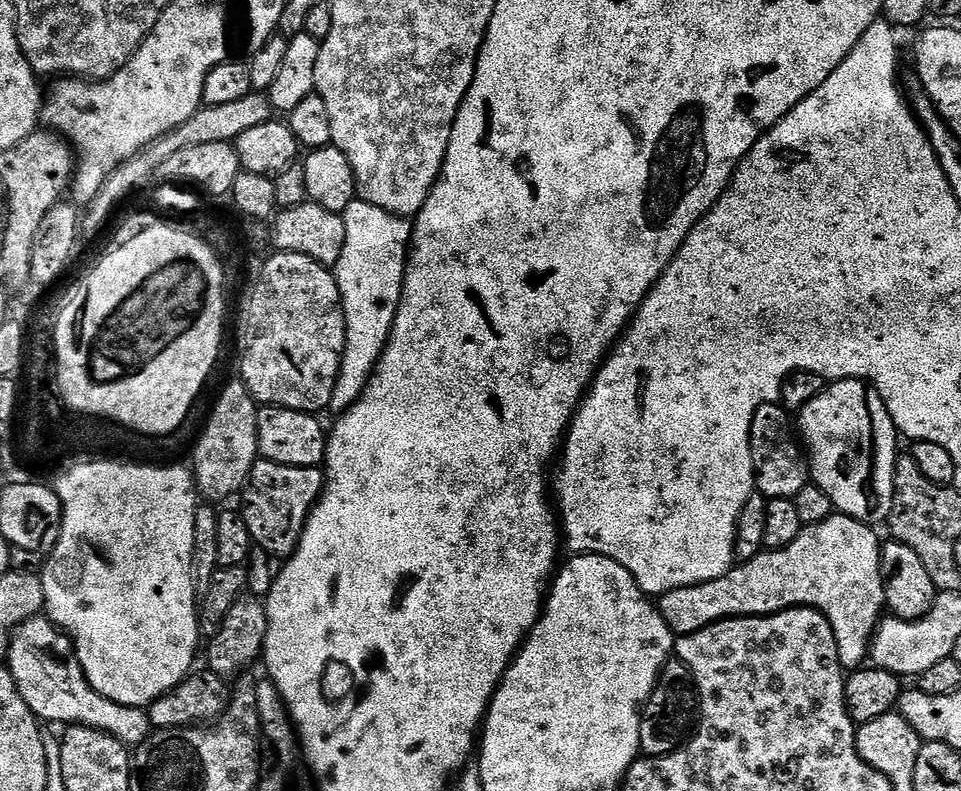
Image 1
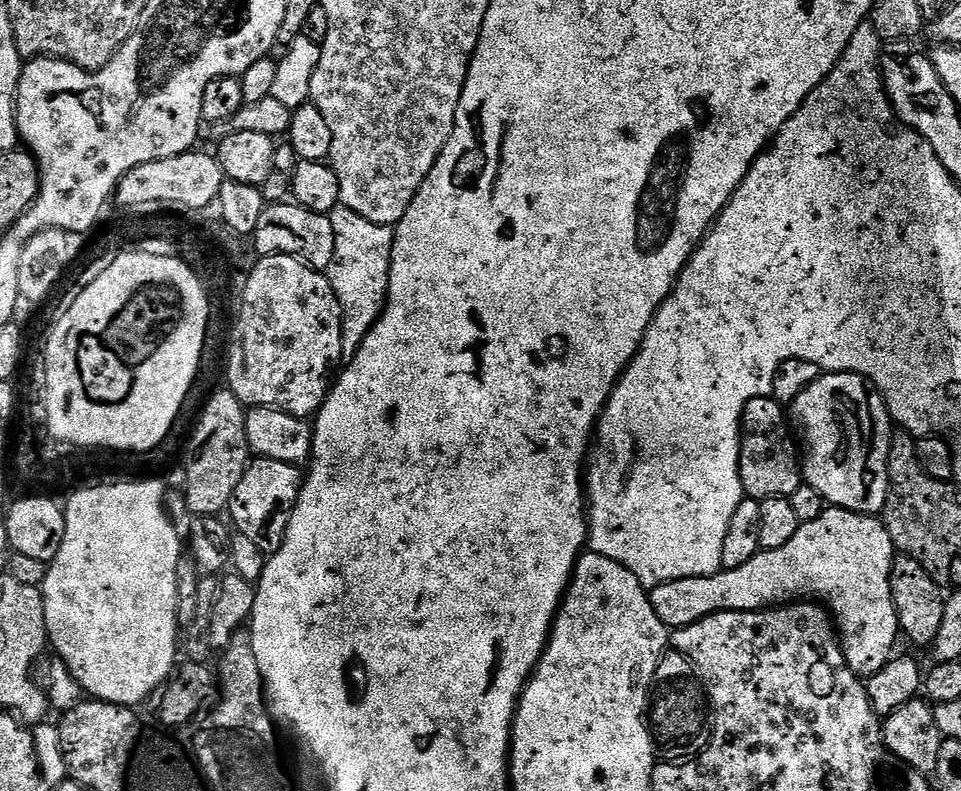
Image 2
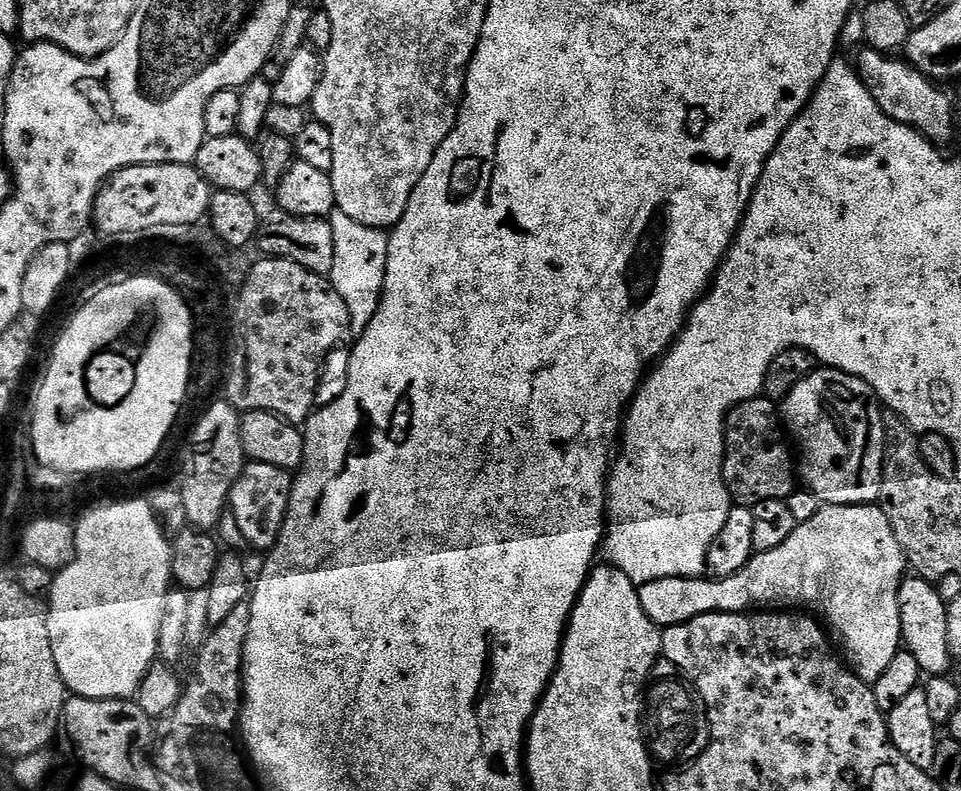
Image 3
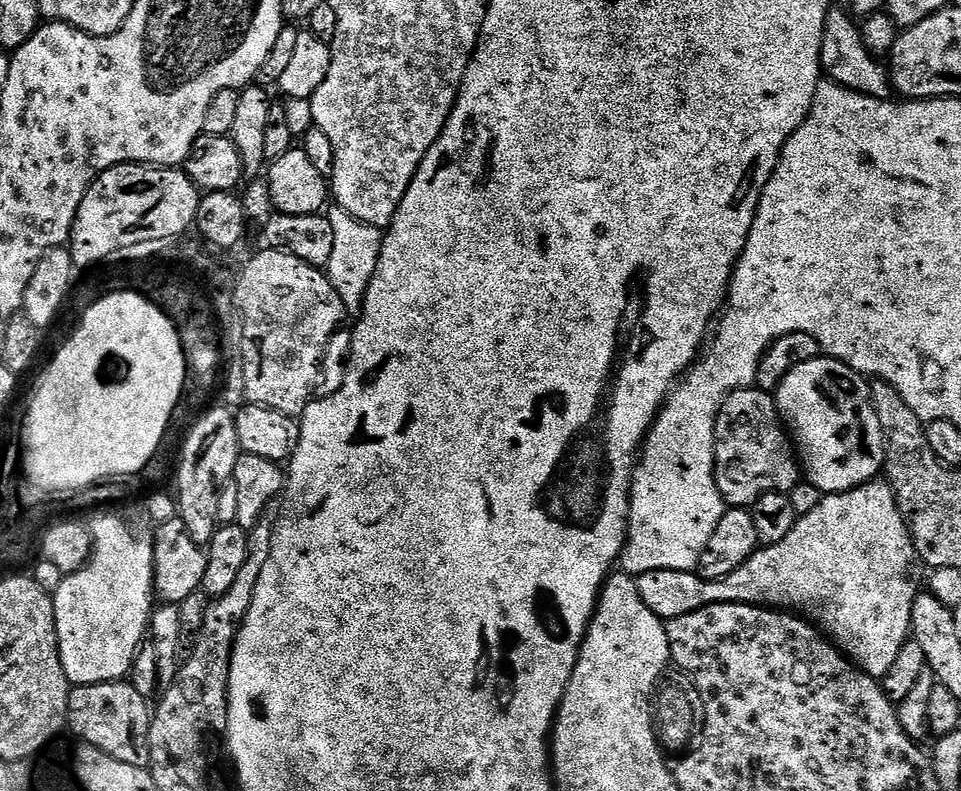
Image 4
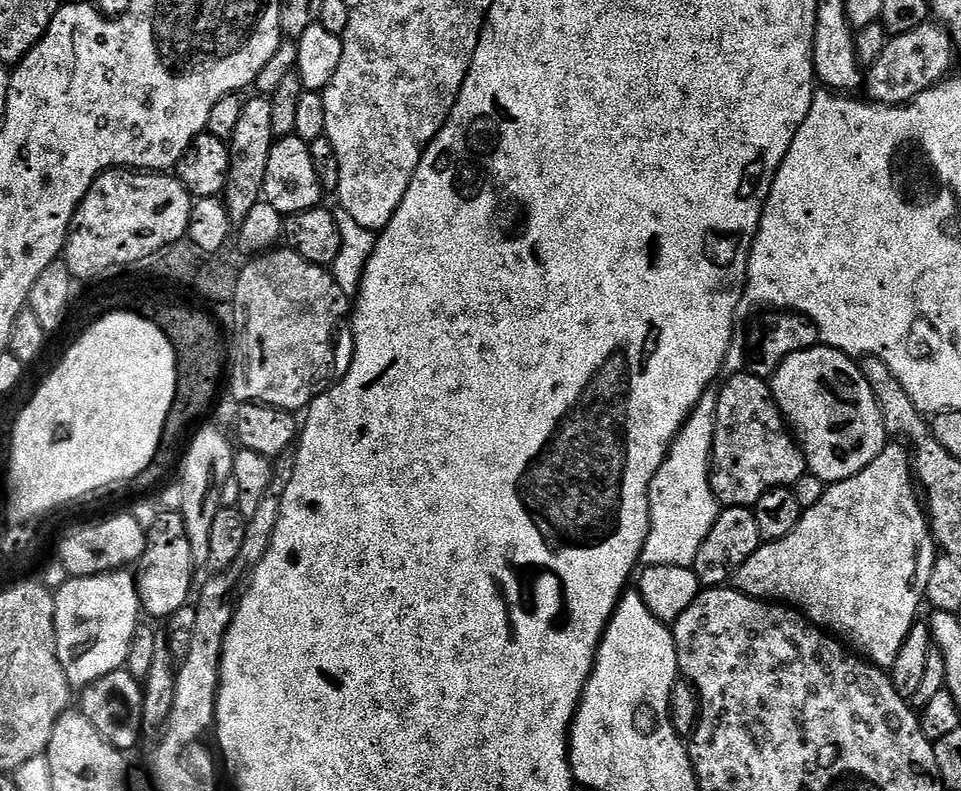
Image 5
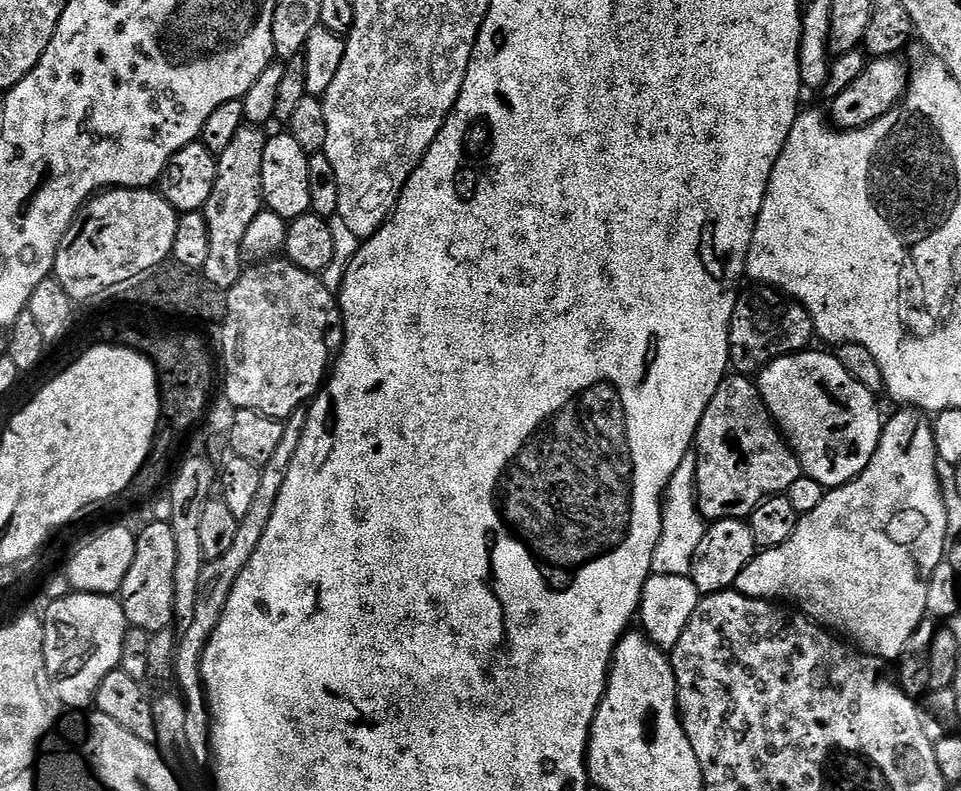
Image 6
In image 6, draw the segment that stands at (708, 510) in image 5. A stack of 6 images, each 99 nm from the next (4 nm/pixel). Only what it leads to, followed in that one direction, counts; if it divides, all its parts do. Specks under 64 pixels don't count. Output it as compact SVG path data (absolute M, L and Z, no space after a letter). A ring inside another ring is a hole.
M685 458L678 470L674 470L674 474L668 480L668 487L664 490L662 534L654 550L653 573L658 576L691 577L694 554L698 550L698 542L702 542L705 527L706 521L696 504L696 462L695 459Z

